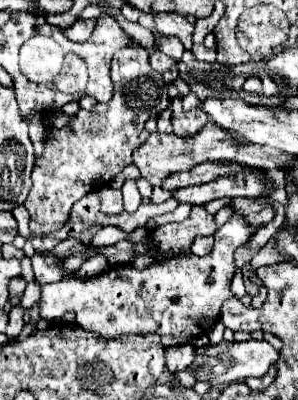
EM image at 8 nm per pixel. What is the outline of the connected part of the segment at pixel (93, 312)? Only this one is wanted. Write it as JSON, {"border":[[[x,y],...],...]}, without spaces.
{"border":[[[232,216],[214,234],[214,248],[208,256],[186,254],[184,258],[172,258],[154,262],[146,270],[136,270],[132,264],[116,264],[104,270],[96,278],[78,280],[64,278],[54,284],[42,286],[40,314],[44,320],[56,320],[66,312],[76,312],[75,324],[84,330],[92,330],[104,338],[118,338],[122,334],[156,332],[162,344],[178,346],[186,344],[200,334],[208,334],[218,322],[222,302],[232,298],[232,278],[236,274],[234,250],[242,246],[254,234],[240,216]]]}

